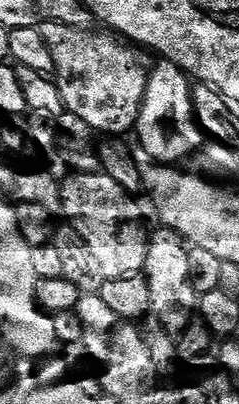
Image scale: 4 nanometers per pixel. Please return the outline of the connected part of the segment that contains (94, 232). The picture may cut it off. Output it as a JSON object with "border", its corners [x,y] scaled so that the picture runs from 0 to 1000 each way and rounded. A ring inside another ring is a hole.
{"border":[[[301,426],[301,438],[264,438],[259,535],[335,567],[360,587],[389,631],[423,651],[423,671],[456,686],[531,686],[544,676],[598,676],[615,639],[623,564],[598,550],[598,517],[565,500],[569,490],[531,478],[506,453],[456,443],[439,426]]]}

